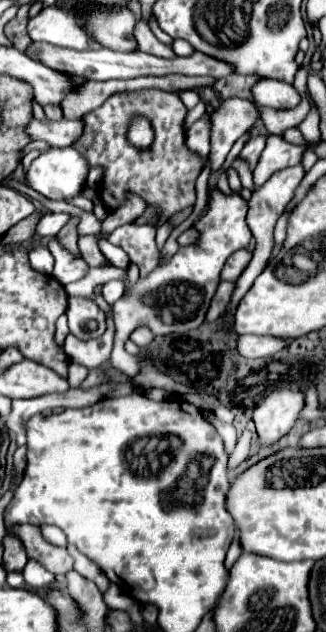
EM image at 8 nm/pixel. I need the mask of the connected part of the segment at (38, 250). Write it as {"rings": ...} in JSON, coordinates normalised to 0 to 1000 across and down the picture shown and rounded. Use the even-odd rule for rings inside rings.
{"rings":[[[135,386],[110,388],[89,399],[92,419],[104,427],[129,430],[135,434],[160,434],[166,422],[166,408],[153,402],[153,396],[135,389]]]}

